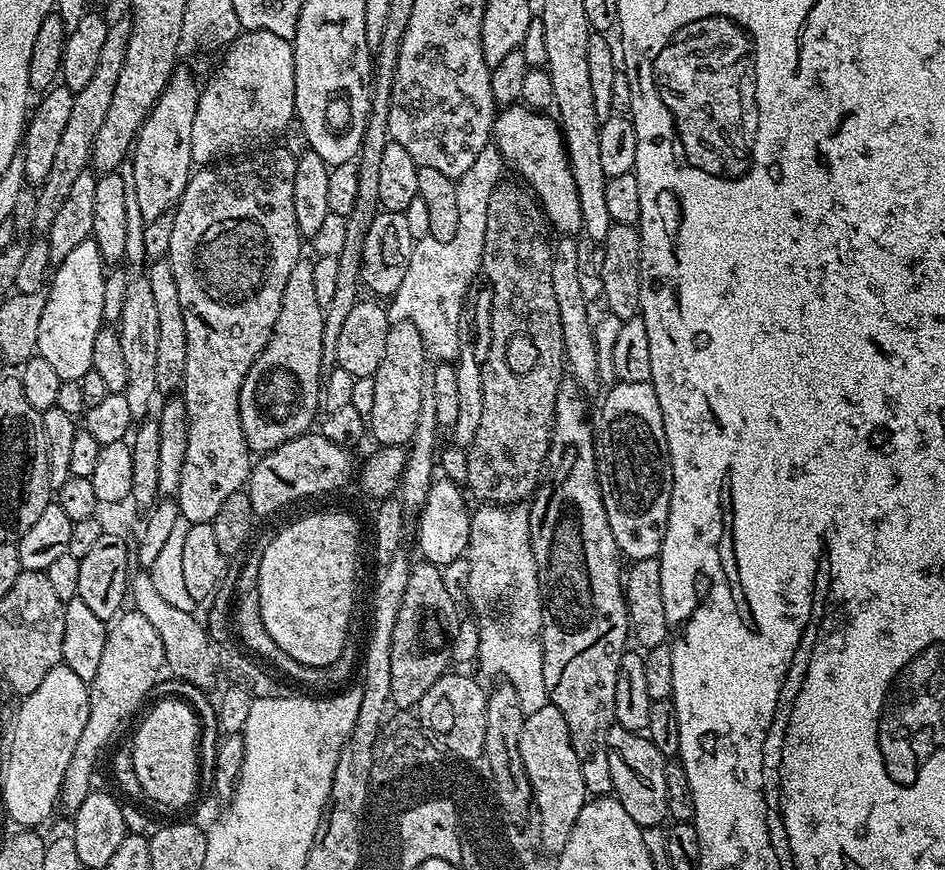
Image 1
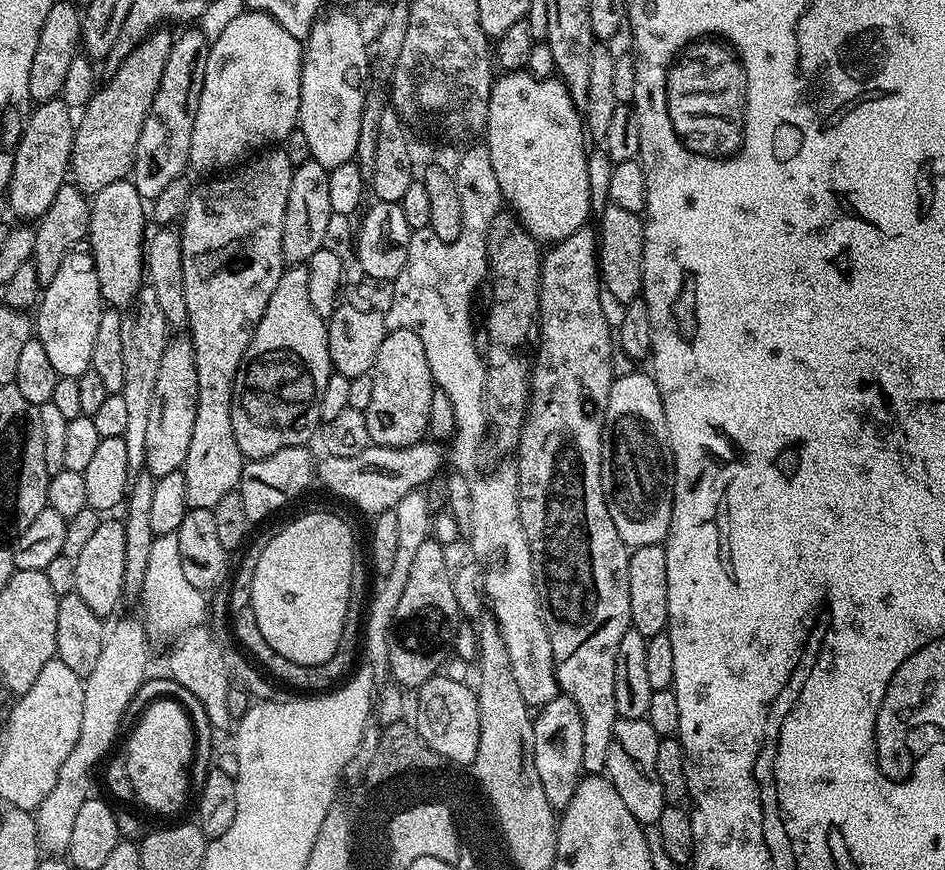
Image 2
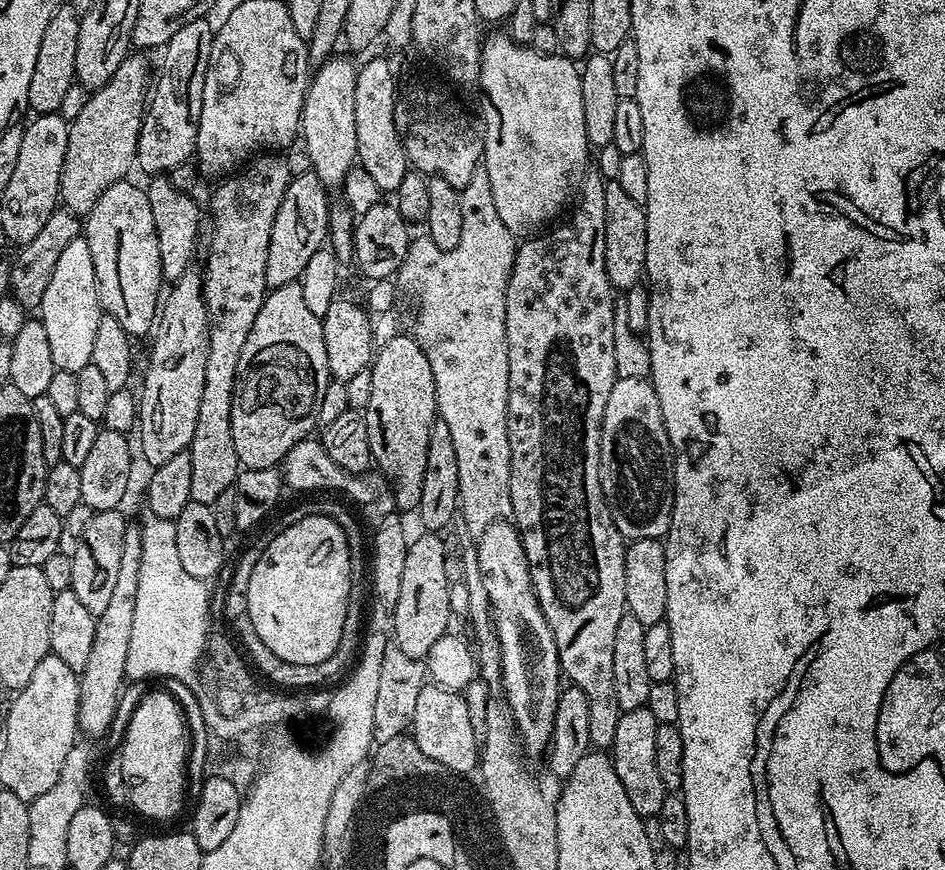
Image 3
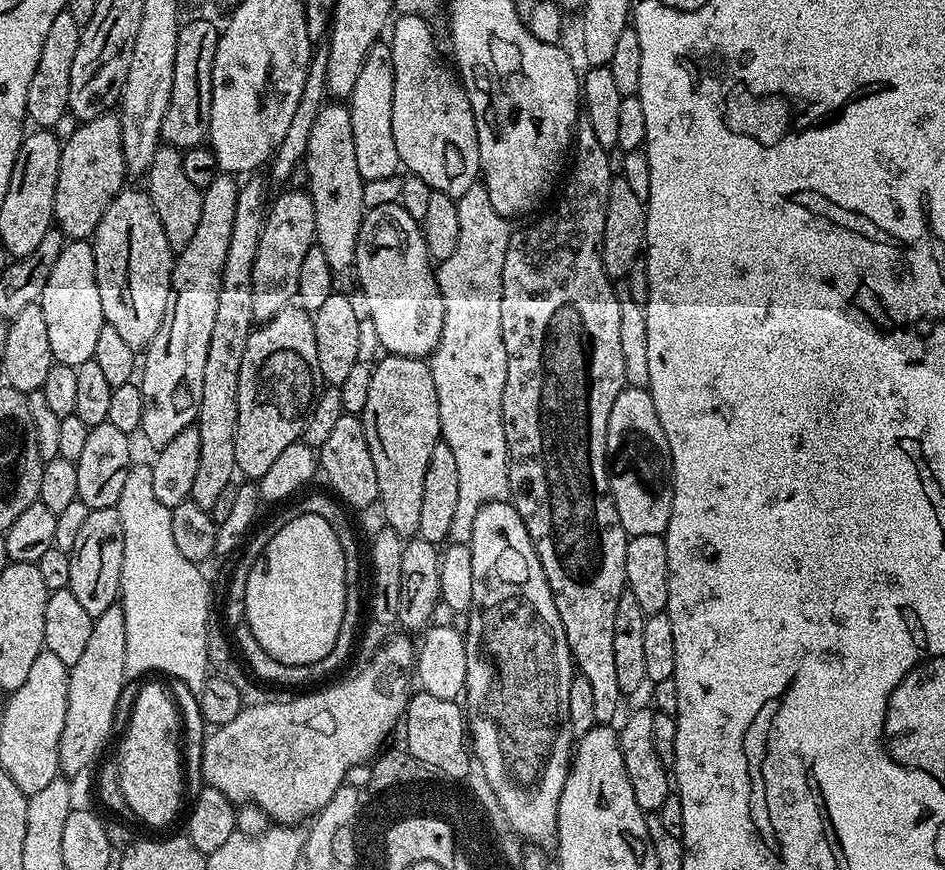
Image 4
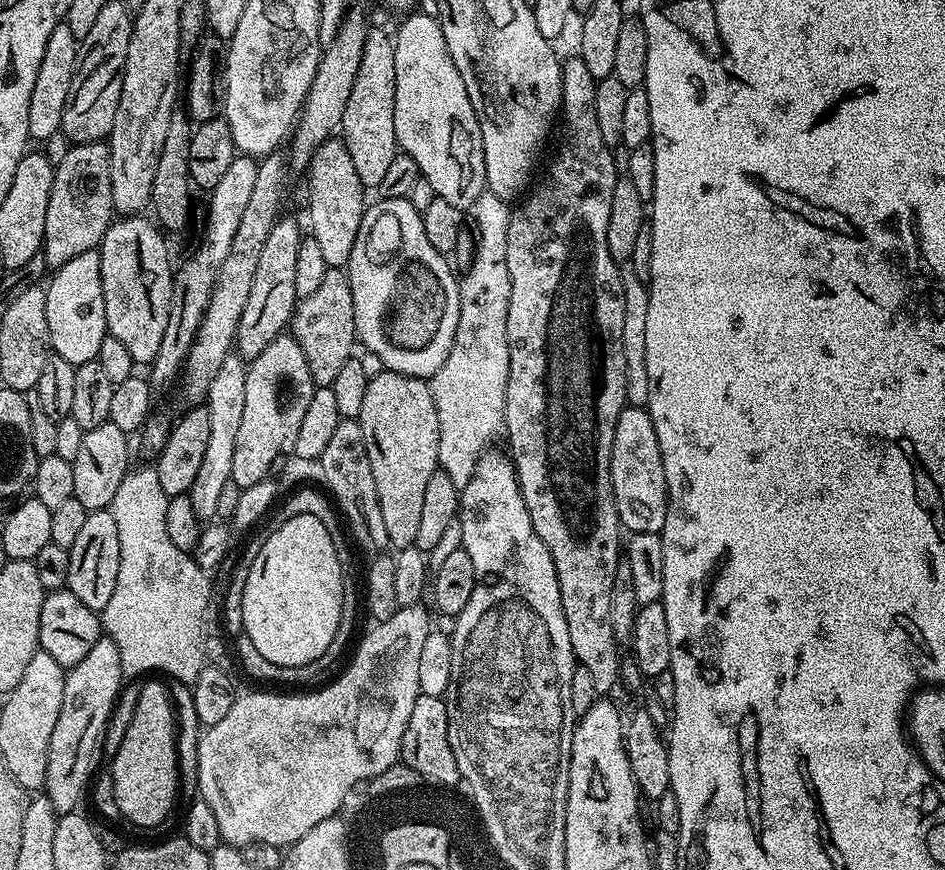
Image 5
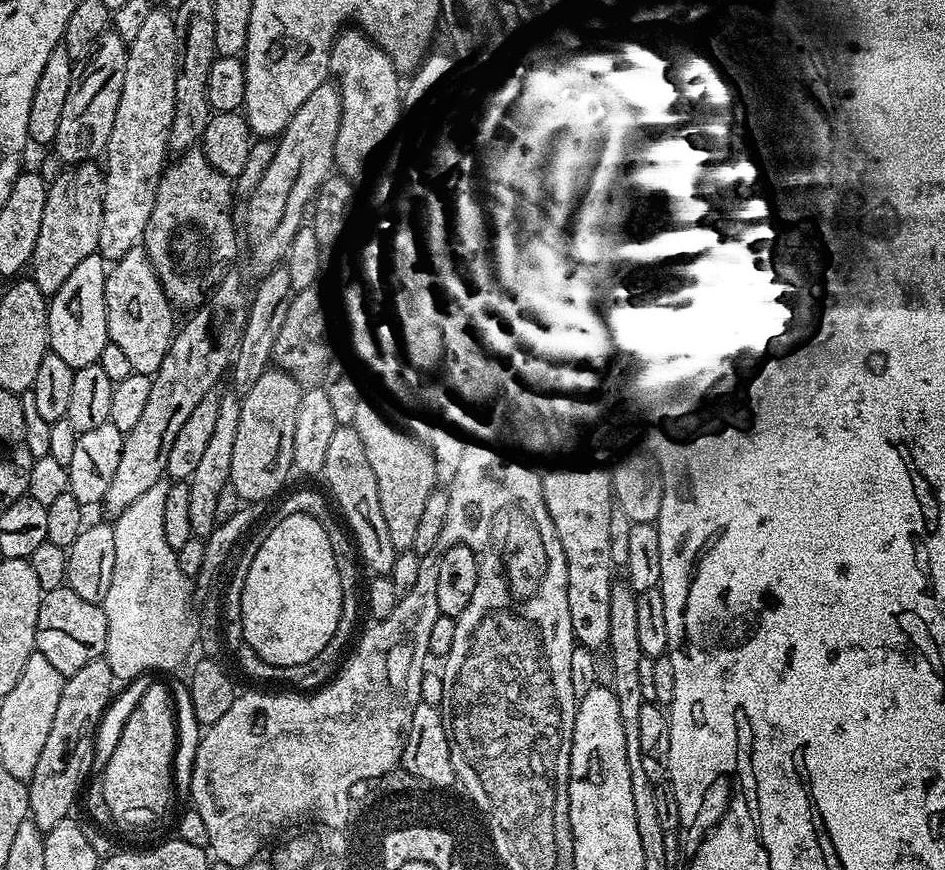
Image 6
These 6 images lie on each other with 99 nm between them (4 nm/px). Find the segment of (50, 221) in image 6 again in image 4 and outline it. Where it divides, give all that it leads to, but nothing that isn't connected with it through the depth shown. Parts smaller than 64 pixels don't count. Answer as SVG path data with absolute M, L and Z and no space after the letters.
M105 114L80 122L74 134L62 144L58 186L54 190L52 219L68 240L88 240L112 199L125 187L126 169L119 115Z

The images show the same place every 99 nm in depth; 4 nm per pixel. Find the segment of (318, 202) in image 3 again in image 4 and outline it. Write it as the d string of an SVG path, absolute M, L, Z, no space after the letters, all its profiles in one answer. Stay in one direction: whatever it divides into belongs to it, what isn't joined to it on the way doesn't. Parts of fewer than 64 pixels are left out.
M284 190L273 204L271 201L267 209L262 234L258 238L258 250L254 254L254 321L273 320L281 310L295 301L302 261L306 259L306 250L313 248L315 242L316 223L311 196L304 190Z

